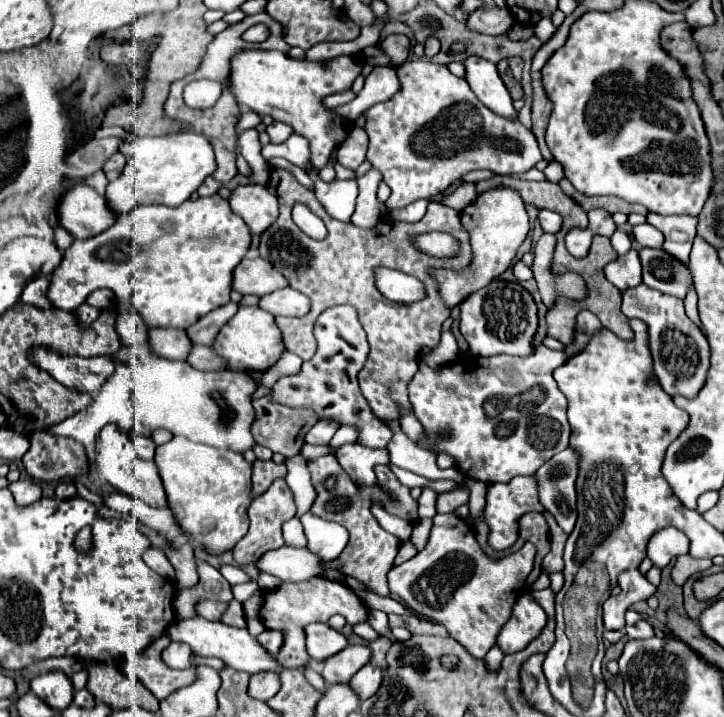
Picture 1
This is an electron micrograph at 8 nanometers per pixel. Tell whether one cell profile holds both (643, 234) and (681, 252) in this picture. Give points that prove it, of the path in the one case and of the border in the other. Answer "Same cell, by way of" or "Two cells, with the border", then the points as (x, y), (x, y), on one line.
Two cells, with the border (646, 222), (649, 223), (649, 225), (656, 227), (657, 229), (659, 229), (659, 231), (661, 231), (661, 233), (663, 233), (664, 243), (661, 248)

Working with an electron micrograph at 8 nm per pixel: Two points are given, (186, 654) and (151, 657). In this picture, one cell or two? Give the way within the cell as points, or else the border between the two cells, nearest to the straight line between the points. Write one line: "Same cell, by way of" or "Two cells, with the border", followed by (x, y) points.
Two cells, with the border (169, 642), (162, 652), (162, 658), (171, 669), (185, 670), (190, 666), (194, 666)

